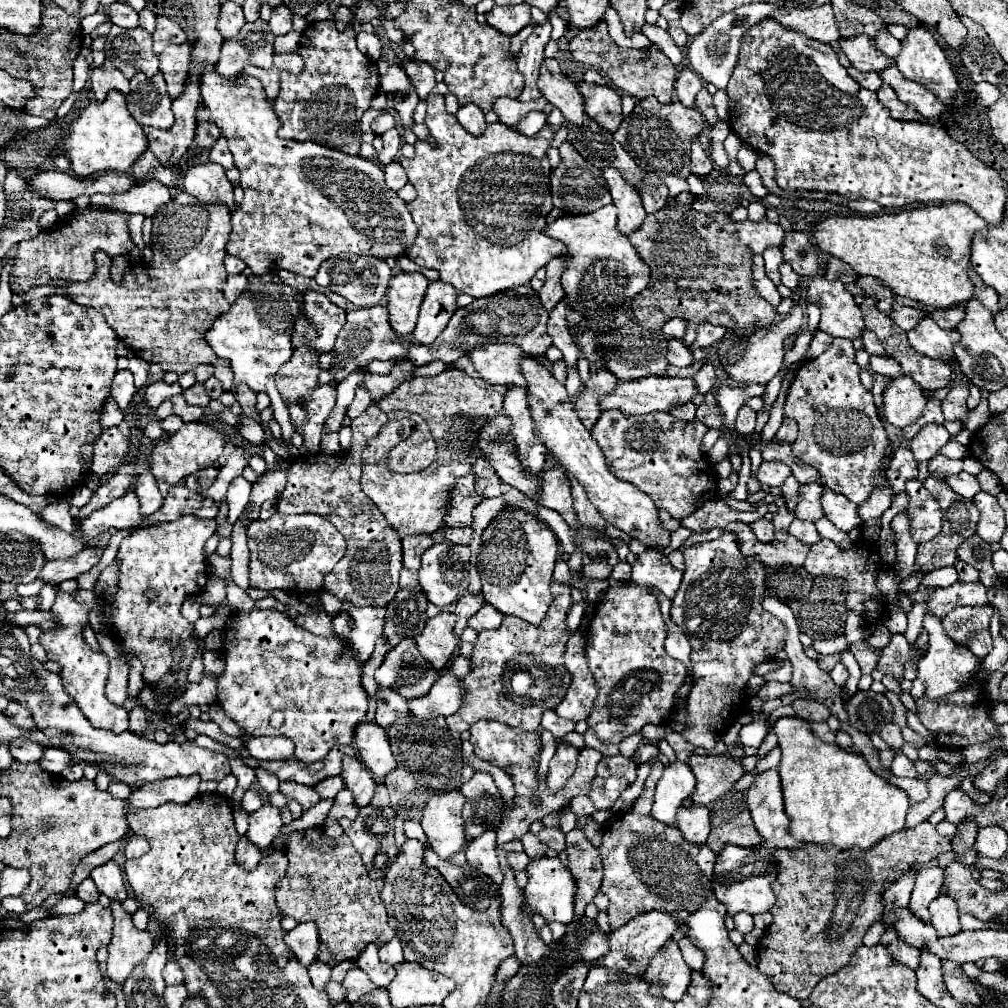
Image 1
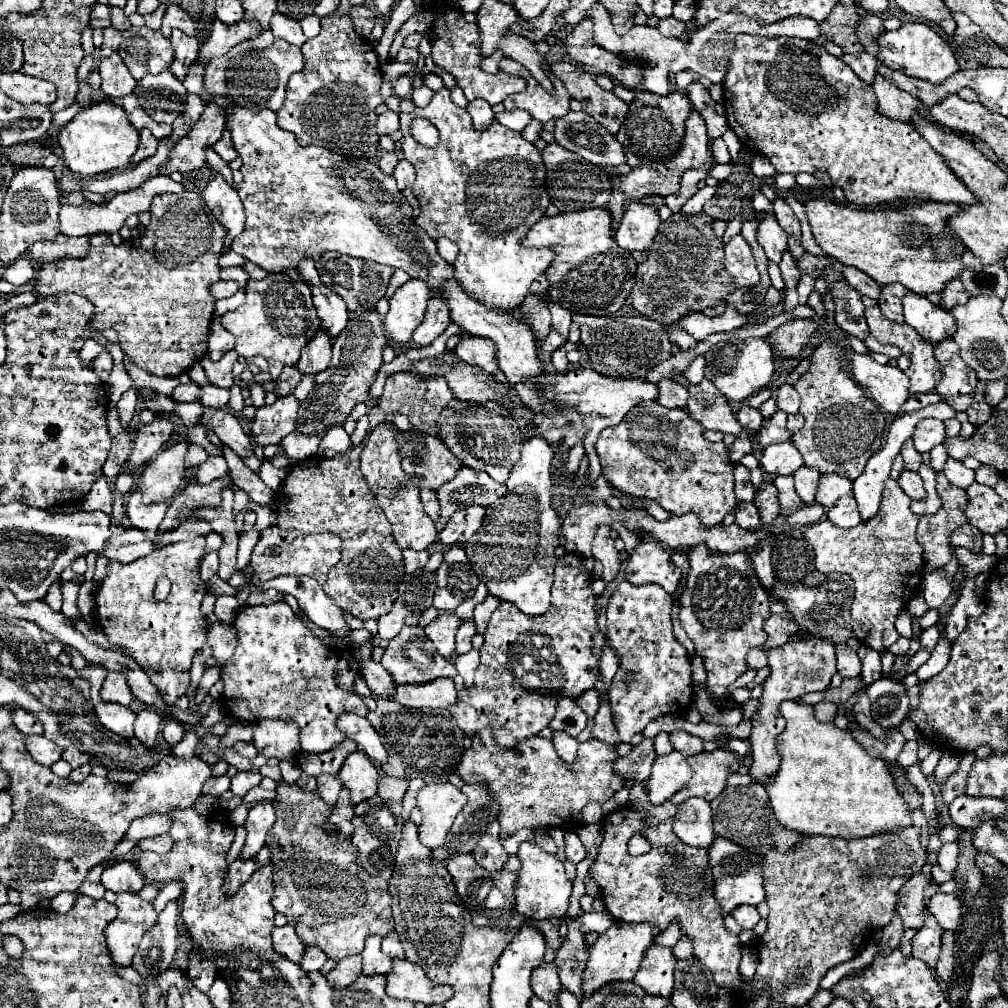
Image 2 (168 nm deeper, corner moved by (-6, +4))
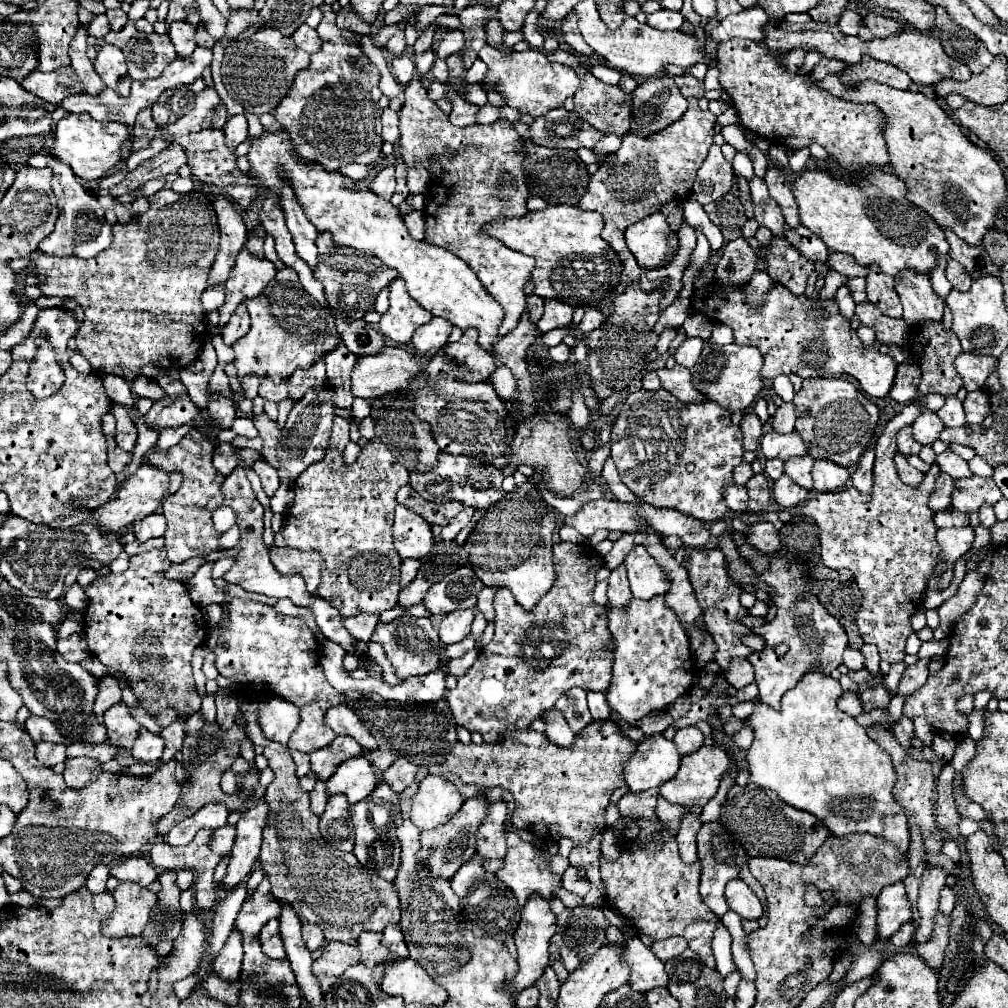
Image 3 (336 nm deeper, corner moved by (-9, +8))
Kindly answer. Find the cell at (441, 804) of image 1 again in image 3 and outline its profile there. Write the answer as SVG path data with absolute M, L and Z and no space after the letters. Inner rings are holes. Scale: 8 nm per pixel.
M428 775L412 797L410 817L418 829L434 829L458 813L462 803L454 783L438 775Z

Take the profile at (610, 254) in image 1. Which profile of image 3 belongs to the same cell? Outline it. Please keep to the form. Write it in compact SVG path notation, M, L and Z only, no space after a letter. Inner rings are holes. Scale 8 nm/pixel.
M548 205L544 211L526 213L520 219L488 221L484 231L506 247L536 259L536 267L530 273L534 295L542 299L552 297L572 307L600 307L616 289L622 273L622 261L600 237L602 223L600 213L568 205Z

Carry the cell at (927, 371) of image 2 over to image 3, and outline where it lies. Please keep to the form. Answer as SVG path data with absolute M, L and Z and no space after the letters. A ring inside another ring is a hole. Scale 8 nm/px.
M914 363L898 365L896 377L894 377L894 389L890 389L888 397L892 397L898 403L910 403L918 395L918 381L920 381L920 369Z

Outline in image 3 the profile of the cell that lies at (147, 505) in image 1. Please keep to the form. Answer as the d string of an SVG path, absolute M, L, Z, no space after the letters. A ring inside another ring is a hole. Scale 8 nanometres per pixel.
M160 513L144 517L142 521L138 521L138 523L132 525L132 531L134 531L136 539L142 541L142 543L148 541L148 539L152 539L152 537L162 537L164 529L166 529L166 519Z

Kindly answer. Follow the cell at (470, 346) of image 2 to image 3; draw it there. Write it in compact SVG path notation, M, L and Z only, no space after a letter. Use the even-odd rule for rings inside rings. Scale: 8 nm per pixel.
M468 329L456 343L448 343L446 355L454 361L450 377L464 383L483 382L496 370L494 358L478 345L478 331Z

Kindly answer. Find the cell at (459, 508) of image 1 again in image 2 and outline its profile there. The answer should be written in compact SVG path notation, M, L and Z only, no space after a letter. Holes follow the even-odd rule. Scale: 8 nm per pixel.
M407 433L407 439L401 441L401 465L409 475L423 477L421 487L429 487L439 491L451 477L455 477L457 469L461 469L461 461L449 453L449 449L441 447L443 443L437 437L425 435L425 441L415 441L413 433Z

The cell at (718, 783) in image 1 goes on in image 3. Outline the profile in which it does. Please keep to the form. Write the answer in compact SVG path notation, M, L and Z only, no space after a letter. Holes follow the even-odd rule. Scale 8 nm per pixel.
M702 745L702 749L682 757L678 773L670 781L666 781L666 785L660 785L660 797L664 797L668 803L678 803L686 807L692 807L692 805L704 807L716 795L718 785L724 773L728 771L728 767L730 767L730 759L724 749Z

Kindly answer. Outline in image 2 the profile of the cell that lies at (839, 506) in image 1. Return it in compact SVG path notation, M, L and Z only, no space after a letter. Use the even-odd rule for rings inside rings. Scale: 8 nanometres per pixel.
M827 473L821 475L819 479L819 487L817 487L817 503L821 503L823 507L835 507L837 501L845 495L853 495L853 481L837 475L837 473Z

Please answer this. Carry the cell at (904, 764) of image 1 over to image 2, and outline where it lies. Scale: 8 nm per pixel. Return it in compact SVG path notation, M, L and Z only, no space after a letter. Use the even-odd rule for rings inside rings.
M907 741L907 743L905 743L901 755L897 757L897 763L899 763L903 769L911 767L913 763L917 763L917 741Z

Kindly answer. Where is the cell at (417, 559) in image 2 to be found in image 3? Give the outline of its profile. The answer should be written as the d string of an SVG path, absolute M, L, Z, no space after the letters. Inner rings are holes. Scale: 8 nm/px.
M402 561L402 567L400 567L400 589L404 589L418 573L418 567L420 567L420 561Z

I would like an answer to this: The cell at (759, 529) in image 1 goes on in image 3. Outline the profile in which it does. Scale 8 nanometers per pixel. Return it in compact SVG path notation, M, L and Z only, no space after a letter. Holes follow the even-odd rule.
M728 485L722 495L726 497L726 503L728 503L728 509L734 511L734 513L744 513L746 511L746 503L748 503L748 495L746 495L746 489L740 487L740 485Z

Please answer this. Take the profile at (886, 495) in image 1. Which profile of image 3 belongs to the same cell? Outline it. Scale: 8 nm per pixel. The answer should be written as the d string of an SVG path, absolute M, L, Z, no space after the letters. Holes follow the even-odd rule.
M956 395L946 397L946 403L938 411L938 417L944 421L946 427L960 427L960 425L966 423L966 417L964 417L964 411L962 411L962 403L958 401Z

